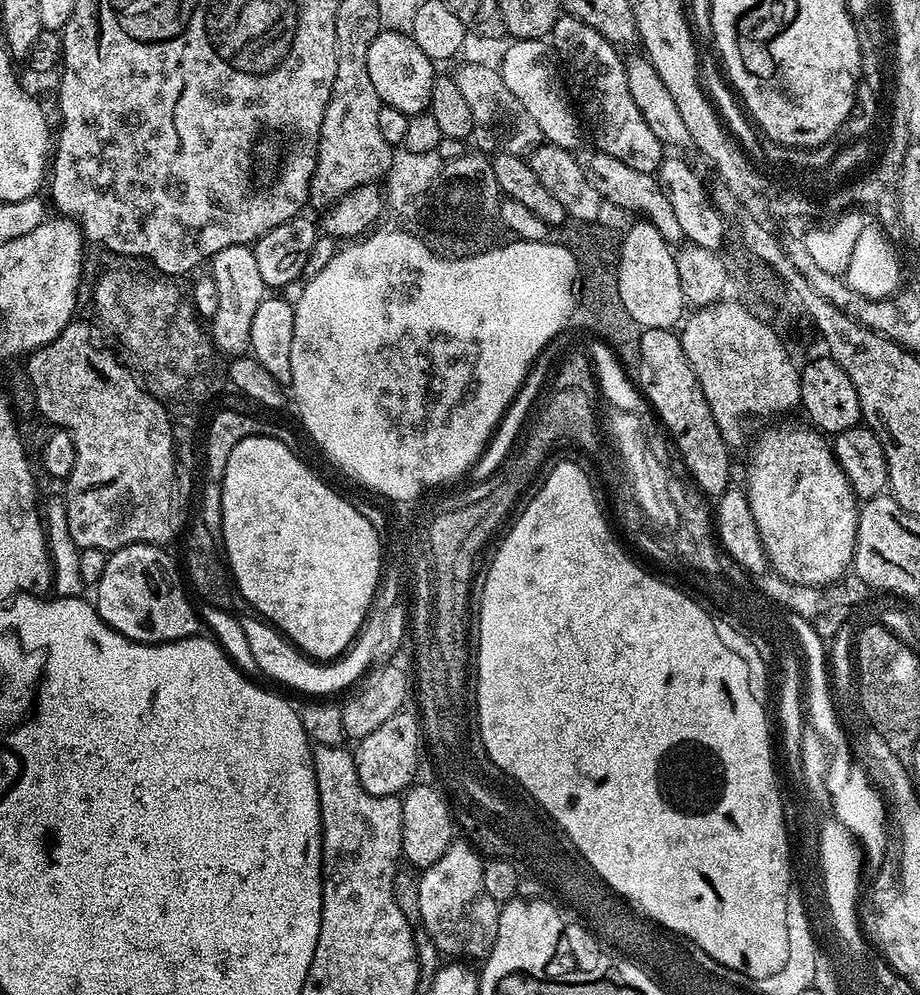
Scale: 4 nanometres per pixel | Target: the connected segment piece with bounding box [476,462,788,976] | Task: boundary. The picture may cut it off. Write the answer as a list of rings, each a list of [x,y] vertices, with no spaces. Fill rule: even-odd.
[[[568,462],[563,463],[562,466],[554,466],[554,470],[550,472],[542,486],[531,493],[532,501],[527,501],[523,505],[523,511],[515,517],[514,523],[504,536],[499,550],[496,551],[496,557],[492,560],[490,570],[486,574],[480,604],[479,652],[476,664],[477,712],[486,754],[490,754],[492,761],[511,780],[518,781],[525,790],[536,792],[536,797],[544,800],[544,805],[548,808],[552,808],[556,820],[560,820],[560,824],[564,824],[564,828],[568,828],[570,838],[575,838],[576,845],[584,848],[588,860],[592,860],[592,864],[596,864],[596,868],[600,868],[600,872],[604,872],[604,876],[608,876],[608,880],[612,880],[618,894],[626,894],[635,907],[658,917],[663,928],[689,936],[695,944],[702,946],[702,950],[706,950],[706,954],[710,954],[710,958],[720,956],[720,960],[724,960],[724,964],[732,964],[734,968],[743,967],[744,972],[748,972],[751,976],[768,976],[768,972],[776,972],[776,968],[780,968],[780,964],[784,964],[784,952],[788,949],[788,940],[784,940],[784,880],[788,880],[788,864],[784,864],[784,828],[780,828],[780,804],[776,804],[776,800],[782,792],[780,788],[776,788],[776,768],[772,765],[774,740],[772,736],[768,738],[764,736],[764,732],[770,728],[770,721],[768,721],[767,714],[764,713],[765,705],[757,699],[752,700],[752,692],[748,692],[748,676],[744,676],[744,664],[740,664],[741,660],[736,660],[736,656],[724,652],[724,644],[720,644],[720,640],[716,640],[716,632],[712,632],[712,624],[708,624],[708,616],[704,616],[704,612],[695,609],[696,604],[688,607],[686,605],[688,600],[685,601],[682,596],[676,596],[676,592],[664,588],[664,581],[656,584],[656,580],[650,579],[650,571],[646,574],[636,572],[636,568],[632,568],[632,564],[628,564],[628,560],[624,560],[624,556],[620,556],[620,550],[616,549],[616,544],[612,544],[612,540],[608,540],[612,529],[608,527],[606,518],[602,514],[598,495],[591,482],[589,480],[560,480],[560,472],[568,472]]]

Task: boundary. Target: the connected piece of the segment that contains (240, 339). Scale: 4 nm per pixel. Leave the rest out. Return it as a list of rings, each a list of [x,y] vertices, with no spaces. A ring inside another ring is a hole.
[[[246,244],[226,246],[226,250],[218,250],[218,254],[212,256],[210,267],[210,278],[218,286],[218,310],[210,327],[212,347],[217,353],[225,352],[228,358],[245,355],[249,351],[250,322],[254,322],[258,306],[266,299],[266,289],[258,275],[254,254]]]

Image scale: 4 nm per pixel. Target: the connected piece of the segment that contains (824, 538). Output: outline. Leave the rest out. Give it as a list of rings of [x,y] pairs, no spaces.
[[[808,426],[768,428],[757,438],[748,464],[746,491],[750,514],[754,514],[771,571],[776,571],[792,584],[805,584],[817,590],[845,575],[853,567],[856,554],[858,501],[846,474],[842,474],[842,466],[838,466],[831,443]]]

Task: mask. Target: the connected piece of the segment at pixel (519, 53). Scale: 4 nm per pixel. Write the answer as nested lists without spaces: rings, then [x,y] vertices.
[[[512,40],[504,51],[504,59],[499,61],[498,67],[506,87],[510,89],[510,94],[514,94],[514,98],[522,102],[526,114],[530,114],[530,118],[538,122],[540,135],[547,143],[569,150],[581,147],[581,121],[574,111],[573,101],[562,87],[557,61],[544,40]]]

